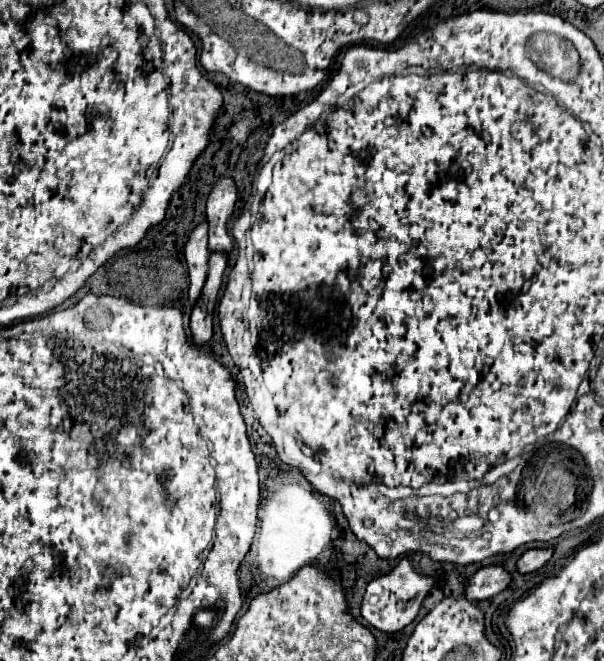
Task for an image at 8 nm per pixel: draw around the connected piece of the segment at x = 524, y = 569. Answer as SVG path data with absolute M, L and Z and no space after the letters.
M543 547L543 549L529 549L521 555L521 559L517 561L517 569L521 573L529 573L529 571L537 571L539 567L543 567L549 559L553 557L553 547Z

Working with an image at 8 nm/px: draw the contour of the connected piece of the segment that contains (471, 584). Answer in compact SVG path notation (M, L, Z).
M495 563L495 565L481 567L467 581L465 593L473 601L483 601L483 599L491 599L497 593L501 593L509 583L511 583L511 573L501 563Z

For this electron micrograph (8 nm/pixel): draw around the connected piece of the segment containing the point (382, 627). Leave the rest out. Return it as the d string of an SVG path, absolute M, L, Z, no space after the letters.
M401 559L401 563L387 575L381 575L373 579L367 585L363 603L361 603L361 615L379 631L395 633L403 627L407 627L419 613L423 599L433 587L433 579L429 575L419 573L409 559Z

